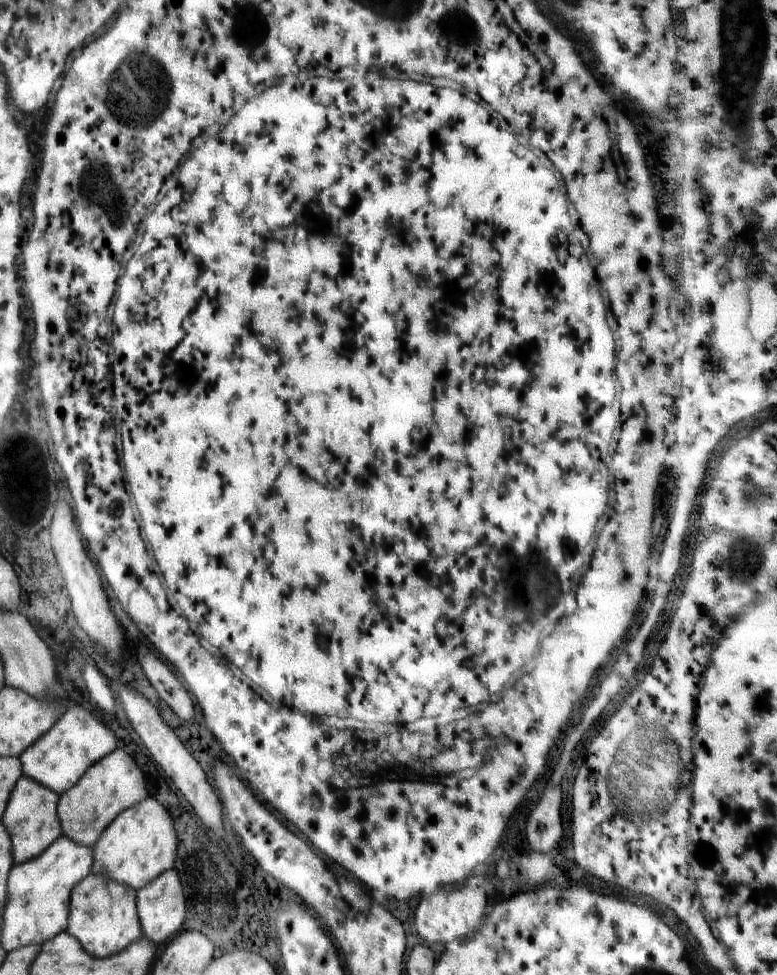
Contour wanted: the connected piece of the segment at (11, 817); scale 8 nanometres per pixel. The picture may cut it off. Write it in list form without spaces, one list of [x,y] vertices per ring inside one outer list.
[[[29,776],[16,782],[18,790],[14,790],[14,798],[9,798],[10,810],[6,811],[6,818],[2,818],[4,826],[9,831],[12,843],[12,856],[15,865],[32,861],[40,857],[58,837],[62,836],[60,815],[57,806],[60,795]]]

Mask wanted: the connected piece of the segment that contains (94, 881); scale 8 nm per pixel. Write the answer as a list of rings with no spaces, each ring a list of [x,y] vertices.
[[[91,872],[82,881],[82,886],[74,890],[74,918],[70,918],[70,930],[66,929],[65,932],[74,935],[74,938],[81,942],[81,946],[96,958],[103,959],[121,953],[130,944],[142,938],[141,921],[137,913],[137,890],[104,875],[94,875]]]

